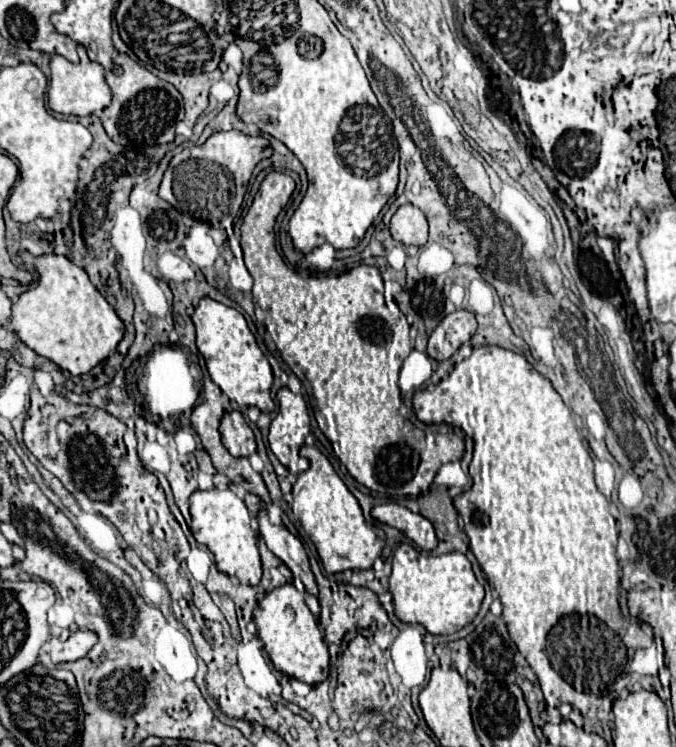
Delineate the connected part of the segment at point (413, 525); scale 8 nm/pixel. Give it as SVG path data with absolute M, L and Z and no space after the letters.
M381 504L371 510L371 516L381 524L401 530L425 552L431 552L437 546L437 538L435 538L435 530L433 530L431 522L427 518L423 518L421 514L411 512L405 506Z

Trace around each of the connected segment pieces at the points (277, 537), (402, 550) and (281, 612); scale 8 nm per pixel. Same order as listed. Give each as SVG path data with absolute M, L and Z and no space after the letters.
M259 512L259 532L267 544L267 548L283 560L283 564L301 578L305 584L305 590L313 596L317 596L317 582L309 568L309 558L303 550L303 544L285 528L285 526L273 526L267 518L267 512Z
M409 542L399 544L393 554L393 572L389 578L395 616L405 624L421 624L431 634L453 634L467 626L479 612L483 586L477 582L471 562L461 552L439 556L423 554Z
M285 584L265 594L265 598L255 608L253 620L257 624L259 640L263 642L269 658L273 660L275 670L297 678L309 686L319 684L329 674L329 652L327 642L317 626L315 616L307 608L303 594L293 586Z

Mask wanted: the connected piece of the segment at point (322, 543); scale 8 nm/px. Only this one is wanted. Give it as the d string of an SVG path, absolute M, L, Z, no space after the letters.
M303 446L301 456L311 462L311 468L299 474L297 482L293 484L291 510L299 518L307 536L313 540L325 572L335 574L371 568L385 546L385 533L380 527L365 521L357 498L347 490L331 462L317 448Z

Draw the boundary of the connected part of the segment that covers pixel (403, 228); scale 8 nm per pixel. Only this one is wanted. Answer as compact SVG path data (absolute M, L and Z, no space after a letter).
M411 204L399 206L399 210L391 218L389 230L391 230L391 236L397 242L403 242L405 246L425 246L427 244L429 230L427 230L425 214Z

